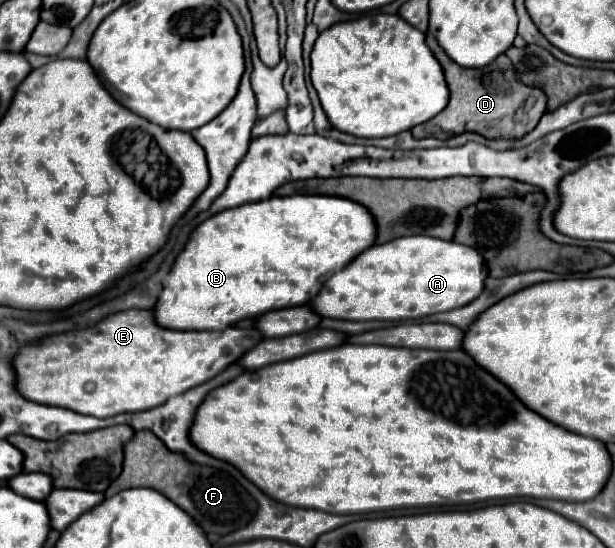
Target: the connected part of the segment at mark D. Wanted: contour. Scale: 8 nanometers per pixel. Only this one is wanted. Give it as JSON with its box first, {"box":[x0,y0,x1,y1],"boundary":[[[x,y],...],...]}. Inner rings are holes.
{"box":[412,32,546,138],"boundary":[[[430,32],[426,34],[426,44],[432,50],[432,54],[436,56],[436,60],[440,62],[440,66],[444,68],[450,98],[446,108],[438,116],[430,118],[426,124],[412,128],[414,138],[428,138],[428,136],[448,138],[448,136],[462,134],[468,130],[478,132],[486,138],[498,138],[498,136],[522,138],[524,134],[534,130],[534,126],[546,112],[546,94],[540,88],[530,88],[530,86],[522,84],[516,78],[514,66],[506,54],[498,56],[486,68],[472,70],[472,68],[462,68],[462,66],[454,64],[454,60],[450,60],[450,56],[446,56],[444,48],[434,40],[434,36],[430,36]]]}

